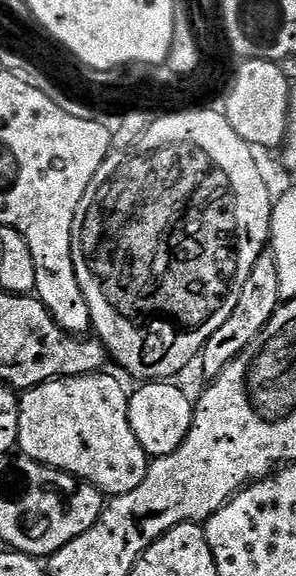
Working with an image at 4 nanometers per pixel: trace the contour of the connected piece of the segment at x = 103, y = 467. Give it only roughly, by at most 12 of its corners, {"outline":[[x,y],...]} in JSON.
{"outline":[[108,371],[20,397],[19,452],[109,498],[150,458]]}

